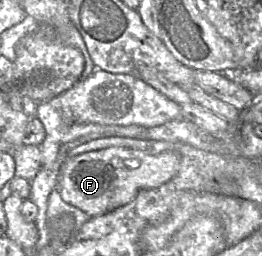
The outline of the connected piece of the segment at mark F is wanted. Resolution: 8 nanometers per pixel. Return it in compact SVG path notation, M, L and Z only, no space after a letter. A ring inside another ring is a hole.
M109 147L63 158L59 189L62 199L84 211L90 217L100 216L122 207L137 195L170 181L177 173L180 158L175 151L149 155L124 147Z

